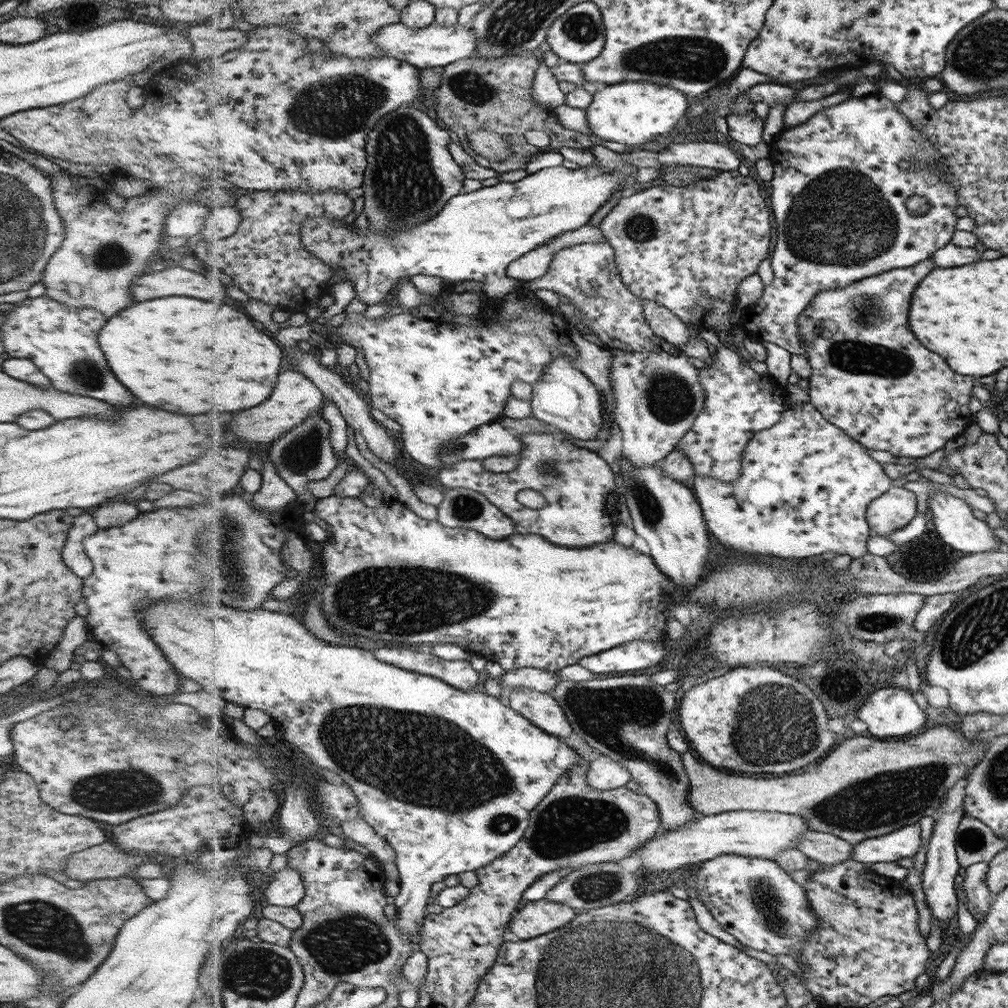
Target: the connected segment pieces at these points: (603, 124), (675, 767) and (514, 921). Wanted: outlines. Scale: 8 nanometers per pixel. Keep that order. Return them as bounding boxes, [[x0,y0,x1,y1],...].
[[585,81,686,147],[551,674,701,830],[508,898,579,940]]

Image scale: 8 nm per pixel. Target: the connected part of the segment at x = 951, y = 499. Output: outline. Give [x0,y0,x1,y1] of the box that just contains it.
[928,491,1000,555]

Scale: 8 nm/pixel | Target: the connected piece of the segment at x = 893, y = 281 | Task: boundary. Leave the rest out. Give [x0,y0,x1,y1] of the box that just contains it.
[796,257,977,458]

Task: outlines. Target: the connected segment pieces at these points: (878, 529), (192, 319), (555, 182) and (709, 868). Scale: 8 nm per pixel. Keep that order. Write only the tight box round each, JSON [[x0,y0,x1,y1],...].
[[867,487,916,536],[98,296,284,414],[303,165,636,305],[685,854,819,955]]

